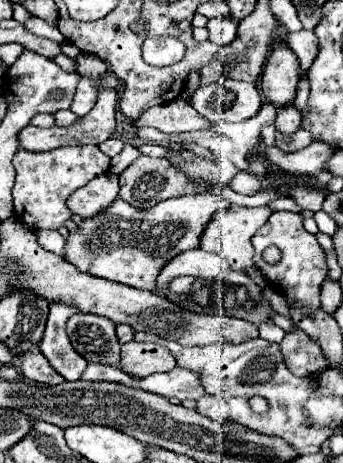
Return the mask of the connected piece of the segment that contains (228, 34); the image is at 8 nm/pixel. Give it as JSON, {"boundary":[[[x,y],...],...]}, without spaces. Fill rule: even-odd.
{"boundary":[[[213,18],[207,24],[209,30],[209,40],[223,46],[223,44],[231,44],[237,38],[237,22],[233,22],[231,18]]]}

